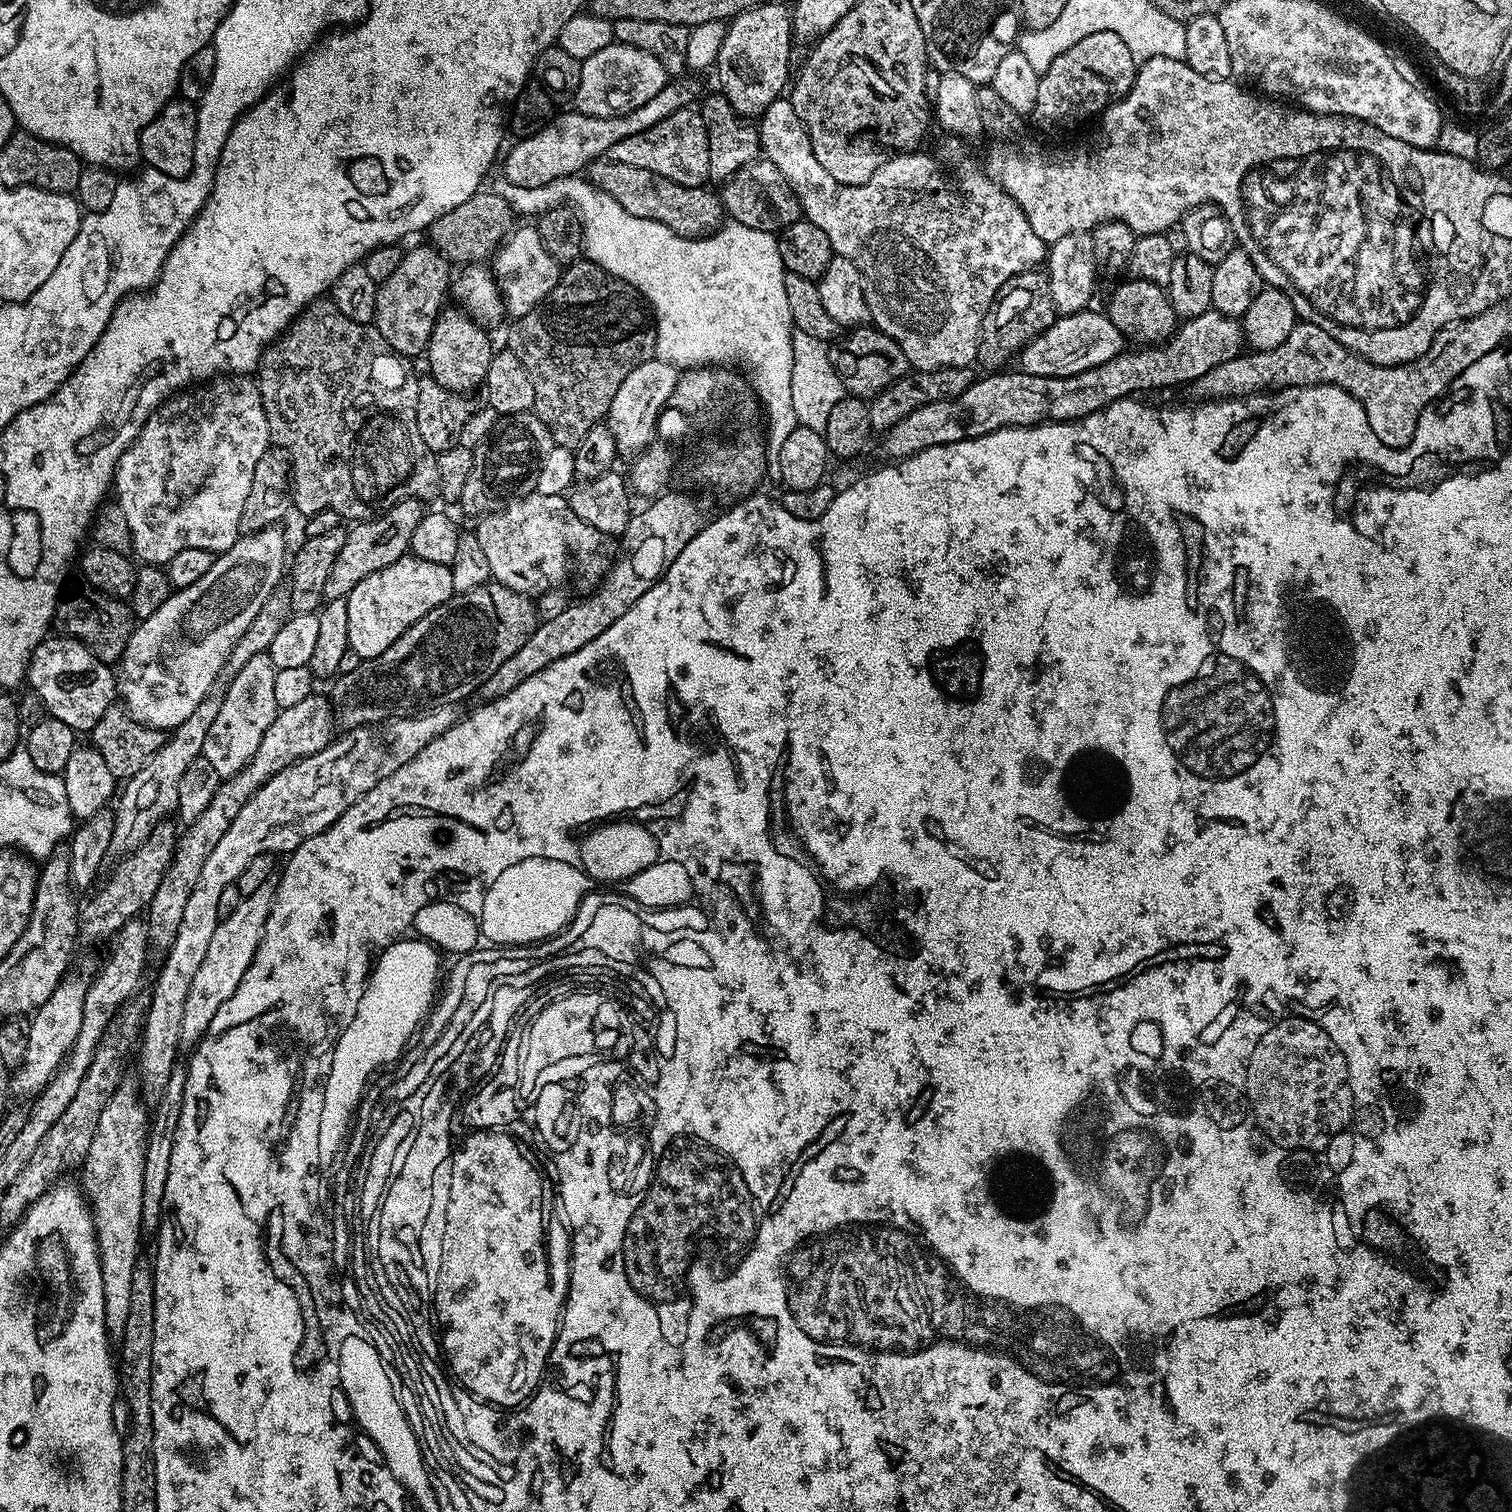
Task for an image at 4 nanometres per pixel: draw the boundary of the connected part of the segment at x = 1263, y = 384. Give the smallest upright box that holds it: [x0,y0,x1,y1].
[1198,313,1508,448]

